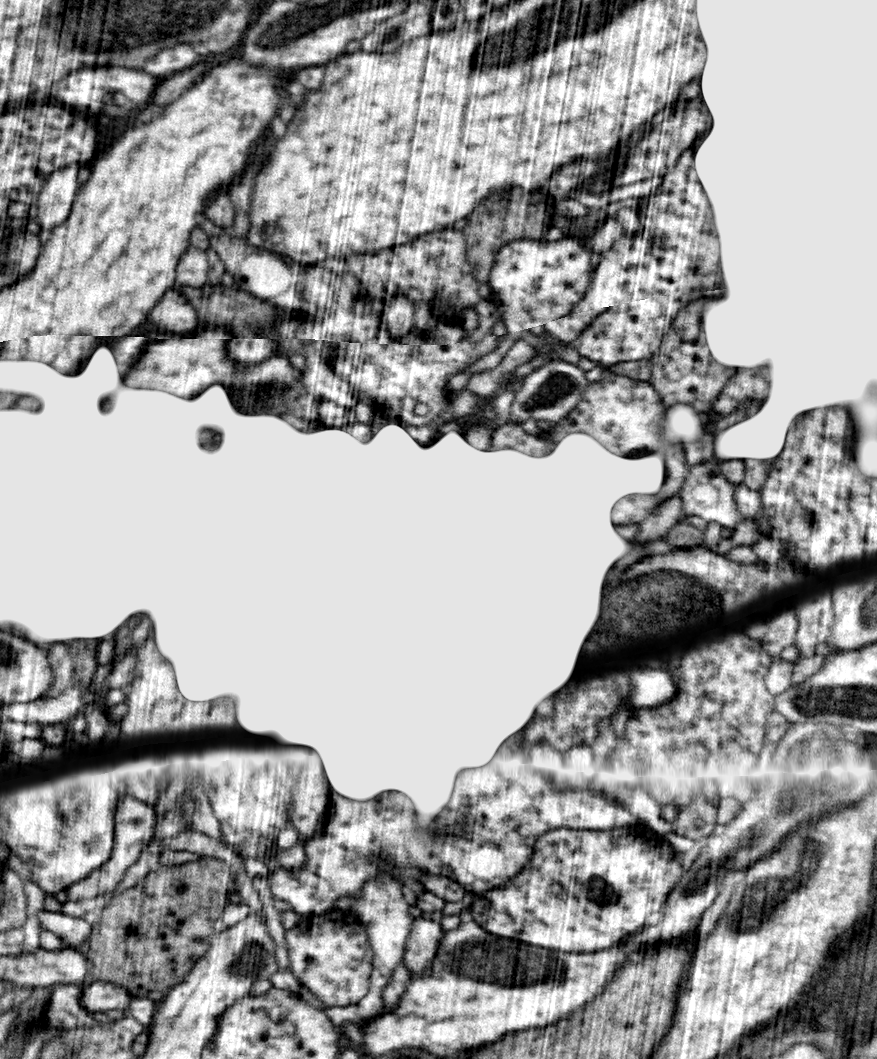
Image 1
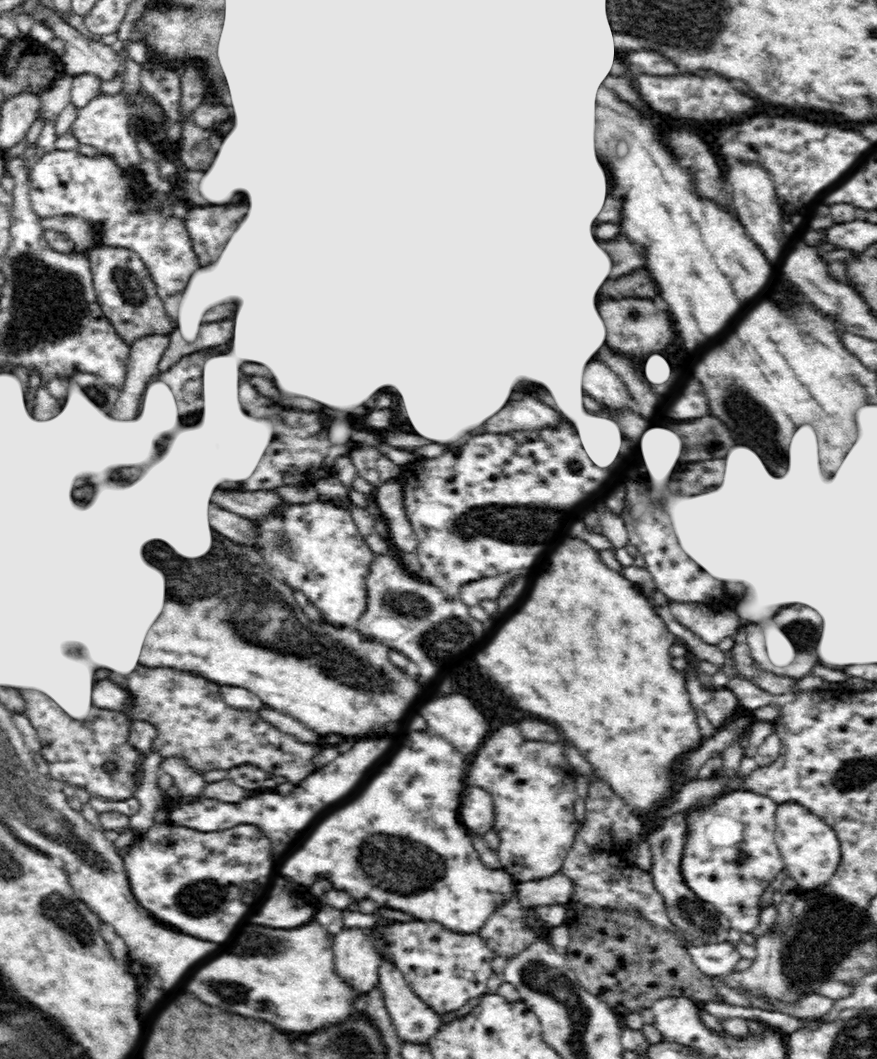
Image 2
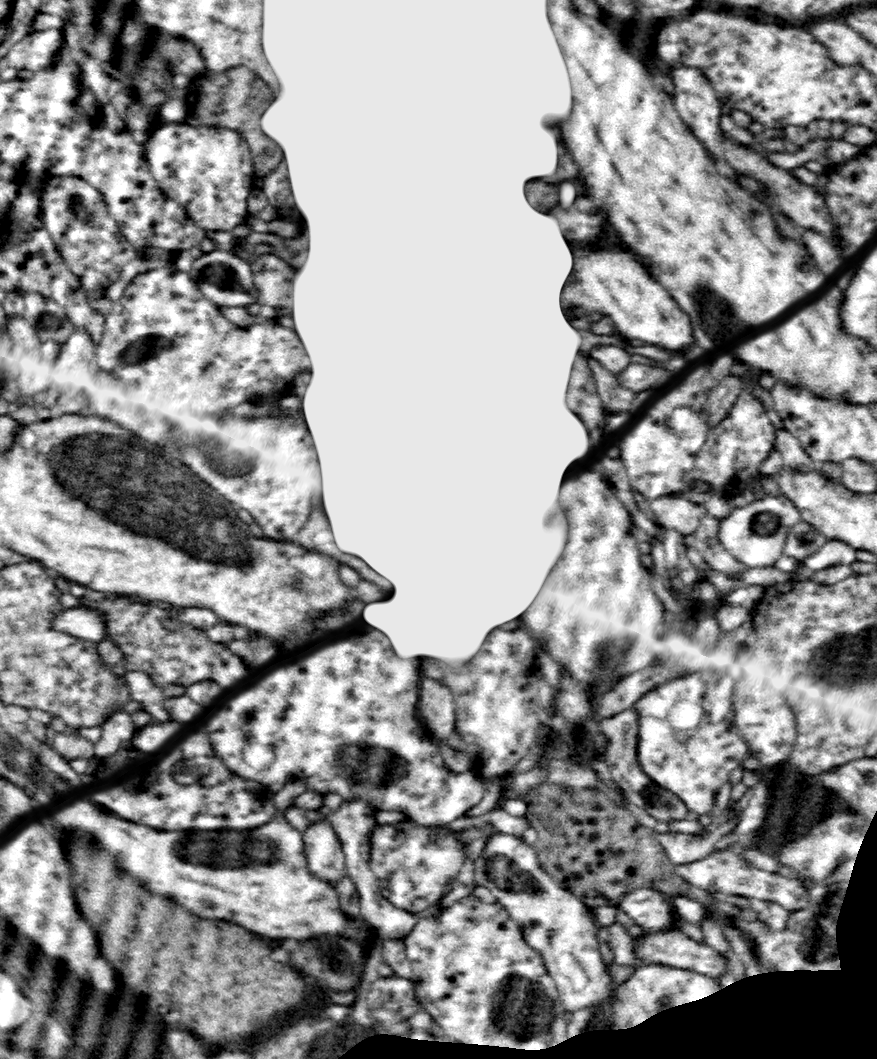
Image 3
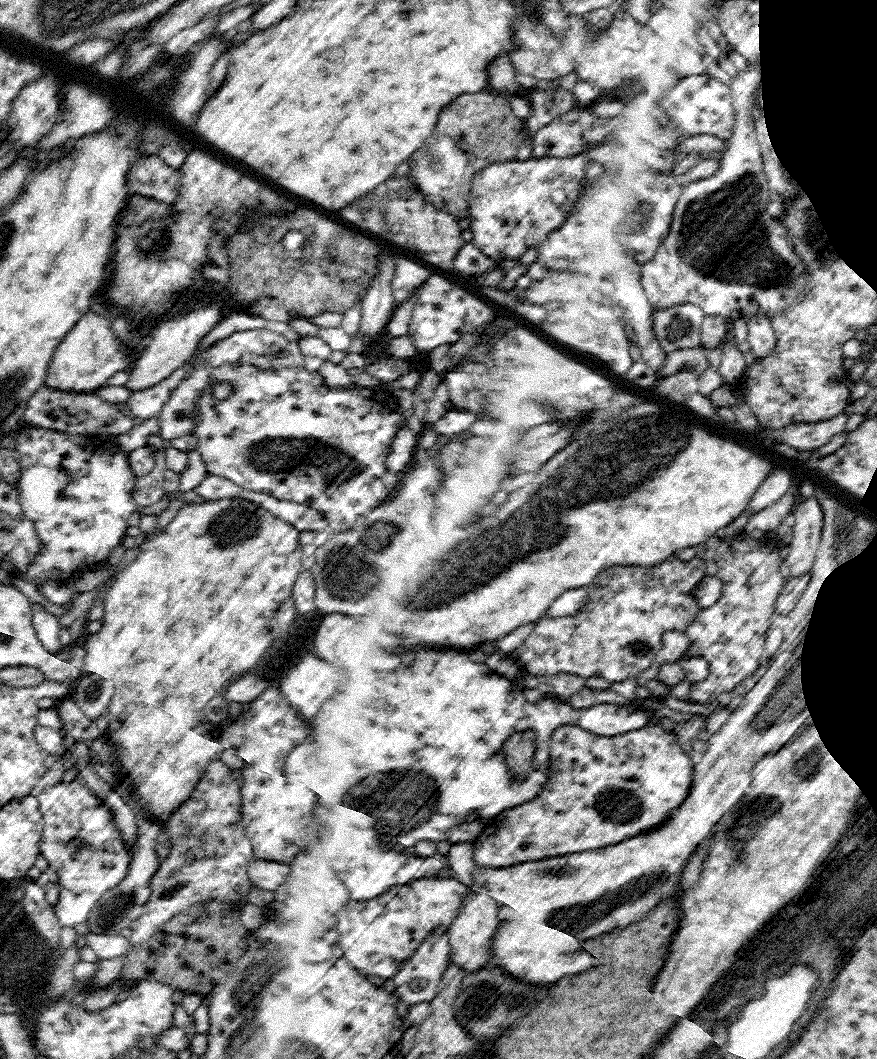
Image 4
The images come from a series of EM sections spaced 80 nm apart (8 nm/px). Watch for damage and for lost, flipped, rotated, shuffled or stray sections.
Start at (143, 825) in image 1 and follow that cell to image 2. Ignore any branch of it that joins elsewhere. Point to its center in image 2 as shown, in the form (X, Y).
(687, 912)

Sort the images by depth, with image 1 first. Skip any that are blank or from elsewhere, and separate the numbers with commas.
1, 3, 2, 4

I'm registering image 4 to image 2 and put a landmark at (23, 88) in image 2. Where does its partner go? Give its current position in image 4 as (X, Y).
(739, 12)

